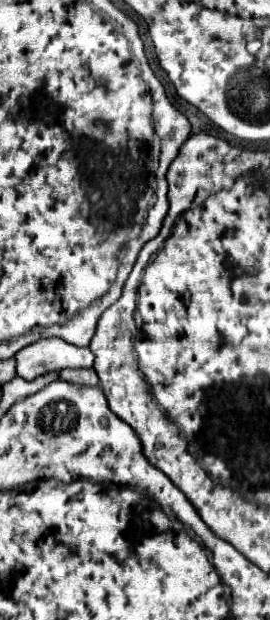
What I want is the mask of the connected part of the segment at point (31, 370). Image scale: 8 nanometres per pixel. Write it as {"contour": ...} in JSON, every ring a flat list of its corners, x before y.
{"contour":[[52,337,36,341,16,353,16,375,32,381,50,371,62,369,88,369,94,363,94,355,88,347,76,347,64,339]]}

